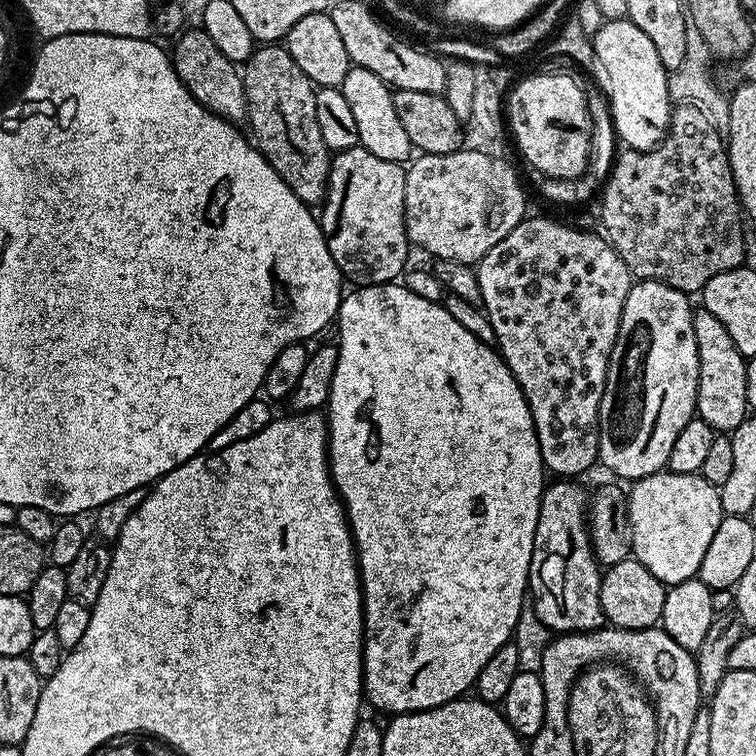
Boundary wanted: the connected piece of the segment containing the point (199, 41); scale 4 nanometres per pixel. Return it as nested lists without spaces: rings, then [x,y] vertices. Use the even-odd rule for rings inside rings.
[[[203,27],[190,28],[181,31],[175,37],[176,45],[170,48],[170,59],[178,78],[203,108],[209,108],[223,120],[243,121],[247,117],[247,104],[241,69],[230,58],[226,58],[218,46],[214,46],[214,38]]]

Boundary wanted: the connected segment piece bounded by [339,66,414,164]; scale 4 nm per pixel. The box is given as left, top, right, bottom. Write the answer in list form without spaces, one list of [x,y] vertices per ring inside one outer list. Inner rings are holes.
[[[352,66],[349,67],[339,89],[350,105],[350,111],[353,112],[356,125],[358,125],[359,147],[370,150],[370,154],[378,158],[386,158],[386,162],[395,164],[407,161],[413,155],[410,134],[406,134],[402,121],[398,118],[392,97],[393,89],[385,80],[378,78],[378,74],[370,70]]]

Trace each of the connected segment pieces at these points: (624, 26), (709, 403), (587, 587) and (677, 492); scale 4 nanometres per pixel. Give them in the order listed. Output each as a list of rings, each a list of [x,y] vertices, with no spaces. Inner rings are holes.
[[[630,19],[606,20],[597,33],[592,34],[591,42],[594,54],[603,63],[603,68],[611,79],[611,87],[606,92],[608,103],[612,110],[612,125],[616,128],[616,135],[621,141],[625,140],[628,148],[636,148],[639,152],[648,152],[651,148],[657,148],[664,140],[664,134],[668,131],[668,120],[672,116],[673,101],[668,99],[667,68],[662,66],[662,58],[658,58],[658,50],[654,50],[654,42],[634,26]]]
[[[703,310],[692,317],[694,338],[698,342],[698,398],[696,410],[720,434],[731,434],[749,415],[746,402],[746,357],[734,346],[734,338],[714,314]]]
[[[560,478],[555,482],[549,483],[544,489],[542,498],[540,499],[540,509],[538,510],[538,526],[534,530],[534,550],[530,558],[530,570],[528,571],[528,586],[530,589],[530,597],[533,604],[533,610],[537,617],[545,624],[545,626],[556,634],[567,634],[569,632],[593,632],[595,628],[605,627],[606,621],[604,611],[600,605],[600,577],[602,575],[601,565],[596,563],[596,556],[592,553],[592,540],[588,536],[588,526],[586,523],[586,492],[579,488],[579,483],[573,482],[568,478]]]
[[[655,472],[646,478],[635,481],[627,489],[628,527],[632,530],[632,556],[654,574],[666,586],[686,582],[699,573],[702,558],[714,539],[714,530],[718,530],[725,514],[720,501],[720,489],[697,473],[678,474],[677,472]]]

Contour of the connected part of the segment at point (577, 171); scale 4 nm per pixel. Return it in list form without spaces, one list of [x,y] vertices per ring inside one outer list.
[[[564,72],[528,76],[506,96],[506,120],[524,160],[542,176],[577,180],[586,170],[592,137],[588,96],[580,84]]]

